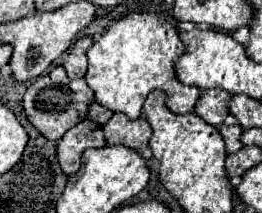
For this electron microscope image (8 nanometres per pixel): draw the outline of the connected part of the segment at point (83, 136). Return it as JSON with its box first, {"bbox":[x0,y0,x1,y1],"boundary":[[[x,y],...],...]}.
{"bbox":[56,120,104,176],"boundary":[[[82,120],[72,130],[66,132],[66,136],[56,146],[56,160],[66,176],[76,174],[80,168],[80,156],[86,148],[102,148],[104,146],[104,134],[102,126],[90,120]]]}

